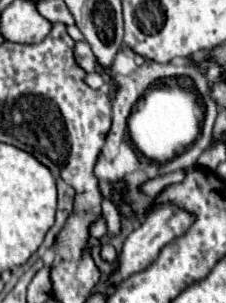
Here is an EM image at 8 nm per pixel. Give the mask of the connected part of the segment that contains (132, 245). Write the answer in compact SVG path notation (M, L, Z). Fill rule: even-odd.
M162 205L162 207L158 207L136 231L132 231L132 233L128 235L128 239L124 241L124 247L122 247L122 251L120 251L120 255L118 255L116 269L110 273L110 277L108 277L106 283L108 283L108 285L118 285L120 281L128 279L130 275L134 275L134 273L146 269L146 267L158 257L160 249L162 249L166 243L170 243L172 239L180 237L180 235L190 227L190 223L192 223L192 215L190 215L190 213L180 211L178 207L172 207L172 205Z

